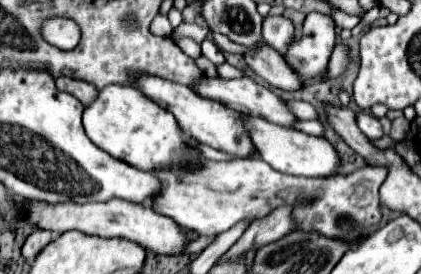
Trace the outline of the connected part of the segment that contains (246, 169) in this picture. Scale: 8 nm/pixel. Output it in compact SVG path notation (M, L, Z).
M200 160L198 166L170 166L154 170L162 188L152 198L154 212L172 218L180 228L186 228L198 236L218 236L230 230L238 220L258 220L270 214L280 204L294 204L296 226L304 230L316 230L330 238L358 240L362 232L374 232L380 224L378 188L386 180L388 170L384 166L364 166L346 176L314 178L282 176L274 172L262 160L234 160L212 162Z

